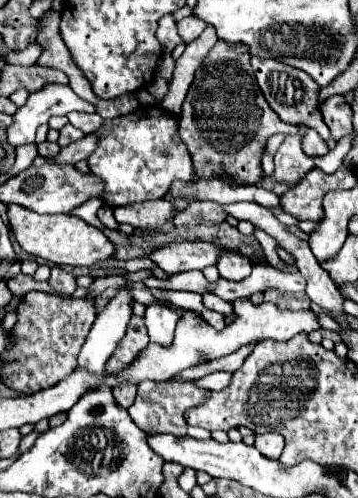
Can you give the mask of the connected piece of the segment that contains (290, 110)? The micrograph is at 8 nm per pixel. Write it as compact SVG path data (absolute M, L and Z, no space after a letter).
M253 56L251 64L255 70L257 84L265 96L265 100L269 102L269 106L277 112L277 116L287 124L305 124L305 126L317 130L317 134L327 142L329 140L329 128L323 122L321 112L317 108L319 86L315 84L315 80L311 80L311 76L307 76L303 70L295 70L283 62L277 62L277 60L263 60L263 58Z

